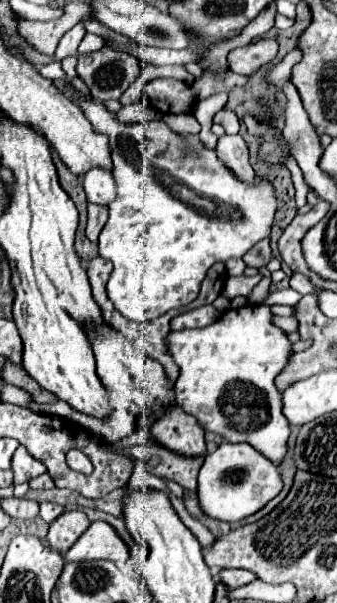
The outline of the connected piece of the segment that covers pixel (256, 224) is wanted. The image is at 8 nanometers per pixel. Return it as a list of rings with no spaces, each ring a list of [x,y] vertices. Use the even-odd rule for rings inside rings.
[[[75,92],[75,98],[79,100],[79,106],[83,108],[87,120],[95,126],[97,132],[105,134],[109,138],[109,146],[111,146],[111,160],[113,160],[113,178],[115,178],[115,184],[117,184],[117,198],[109,204],[109,220],[99,236],[99,254],[107,260],[113,262],[115,270],[111,274],[111,280],[107,284],[107,292],[109,292],[109,298],[111,302],[115,304],[115,308],[129,320],[135,320],[135,322],[149,322],[149,320],[155,320],[159,318],[161,314],[165,314],[167,310],[171,308],[183,308],[187,306],[189,302],[193,302],[197,296],[199,296],[199,288],[201,288],[201,280],[205,278],[207,270],[215,264],[215,262],[225,262],[229,258],[241,258],[253,244],[257,244],[259,240],[267,238],[269,232],[271,232],[271,224],[273,224],[273,218],[275,218],[275,212],[277,212],[277,200],[275,200],[275,190],[269,182],[265,180],[255,180],[255,184],[243,184],[239,182],[231,170],[227,170],[219,160],[217,160],[217,154],[215,150],[207,150],[203,148],[203,144],[199,142],[197,136],[179,136],[175,132],[171,132],[167,128],[167,124],[163,124],[161,120],[157,120],[157,128],[155,128],[155,138],[151,136],[151,128],[147,126],[141,126],[141,124],[121,124],[115,120],[115,114],[107,112],[103,108],[101,102],[93,102],[93,100],[85,100],[81,98],[77,92]],[[185,186],[189,188],[191,192],[195,192],[197,196],[203,196],[203,202],[197,202],[197,204],[189,204],[189,202],[183,202],[179,198],[179,188]]]

